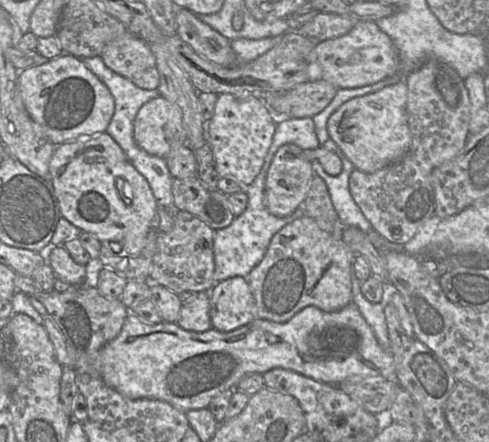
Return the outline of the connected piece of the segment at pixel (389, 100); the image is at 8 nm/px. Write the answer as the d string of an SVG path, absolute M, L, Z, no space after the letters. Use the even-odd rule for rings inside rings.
M400 81L375 93L346 101L329 117L327 130L330 138L341 148L355 169L375 173L400 161L412 143L407 115L406 82Z

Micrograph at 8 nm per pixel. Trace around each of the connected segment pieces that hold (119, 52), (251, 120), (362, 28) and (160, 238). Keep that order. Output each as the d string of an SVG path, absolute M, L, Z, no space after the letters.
M131 33L108 43L100 57L110 70L131 81L146 69L156 67L149 44Z
M229 93L219 94L213 117L206 123L206 141L211 146L219 176L233 176L243 186L250 185L261 171L276 125L276 115L261 96L238 98Z
M357 20L347 34L319 42L314 48L321 65L321 79L339 89L359 88L393 76L399 67L399 54L391 38L371 20Z
M174 210L174 226L168 232L157 232L156 252L149 273L150 282L180 294L184 291L210 291L214 284L213 252L215 230L199 217L185 210Z

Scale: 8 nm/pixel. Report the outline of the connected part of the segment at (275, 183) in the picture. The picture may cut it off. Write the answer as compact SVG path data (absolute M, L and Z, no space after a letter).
M295 144L282 145L276 152L265 183L265 204L268 211L277 217L286 217L302 207L314 176L312 164Z

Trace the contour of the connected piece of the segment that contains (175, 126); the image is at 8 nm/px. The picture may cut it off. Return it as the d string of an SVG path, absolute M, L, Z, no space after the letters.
M162 96L145 103L134 120L134 140L148 154L166 159L174 146L186 144L181 108Z

